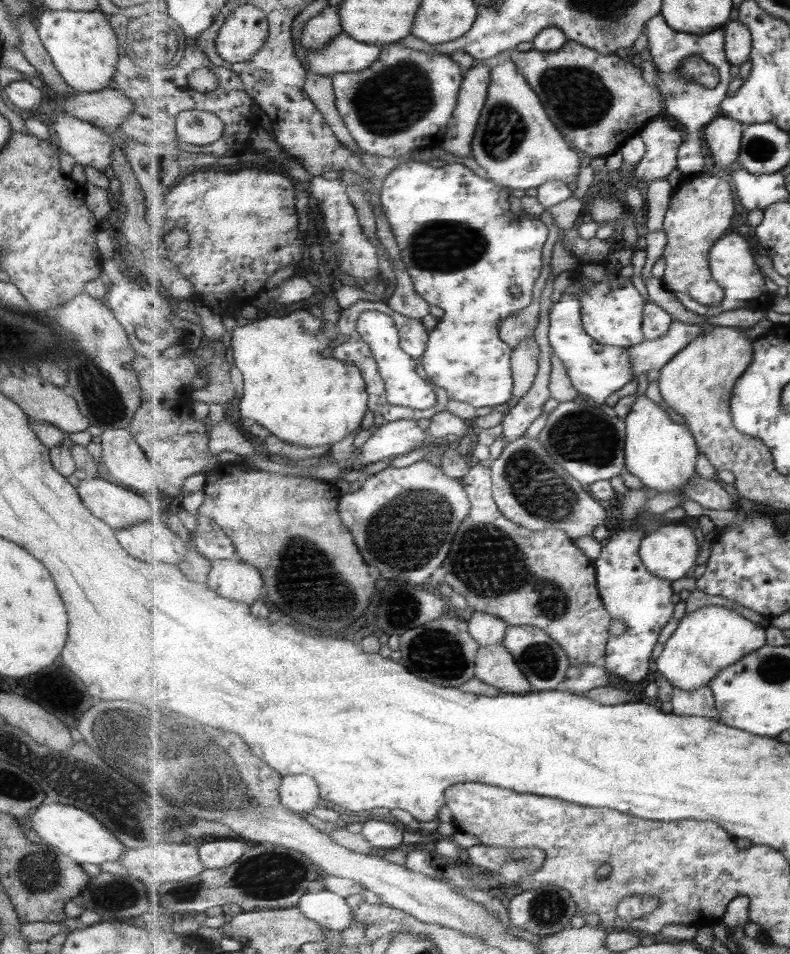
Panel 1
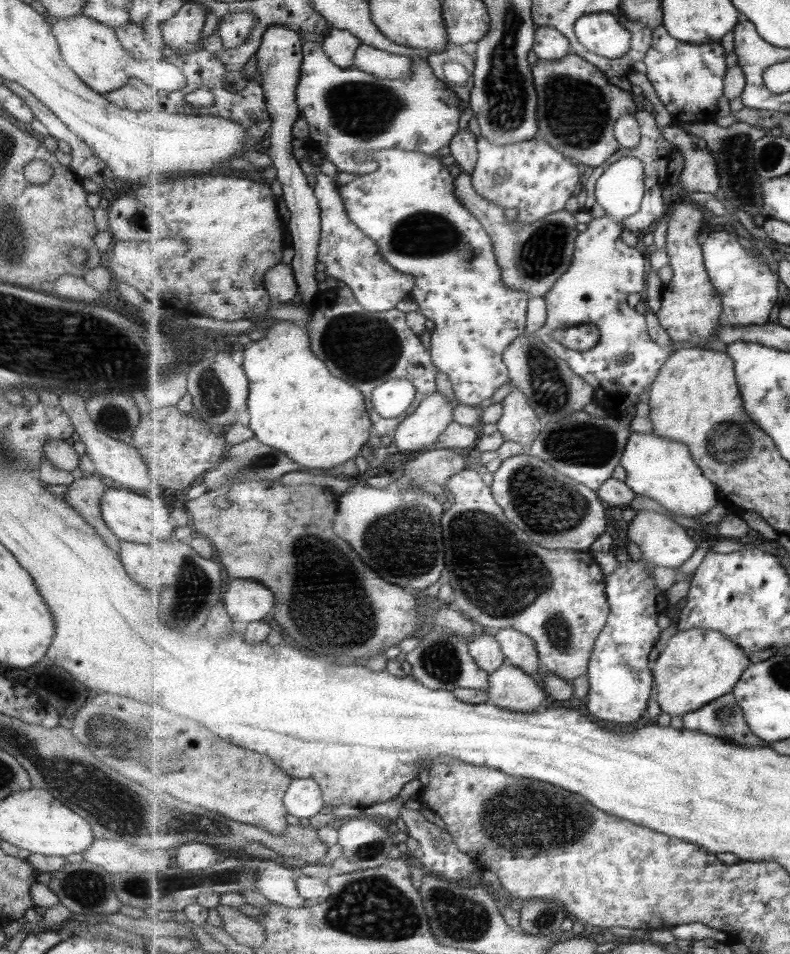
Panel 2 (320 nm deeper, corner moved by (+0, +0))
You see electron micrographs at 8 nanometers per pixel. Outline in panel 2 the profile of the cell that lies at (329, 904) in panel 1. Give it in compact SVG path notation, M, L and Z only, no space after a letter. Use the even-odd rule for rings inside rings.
M261 860L256 864L256 880L257 891L271 902L291 908L307 907L289 865L283 867L273 861Z

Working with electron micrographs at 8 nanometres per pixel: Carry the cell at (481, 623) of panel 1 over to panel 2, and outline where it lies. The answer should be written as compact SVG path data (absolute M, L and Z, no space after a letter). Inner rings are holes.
M481 630L481 635L469 640L469 648L475 662L490 675L508 661L494 631Z

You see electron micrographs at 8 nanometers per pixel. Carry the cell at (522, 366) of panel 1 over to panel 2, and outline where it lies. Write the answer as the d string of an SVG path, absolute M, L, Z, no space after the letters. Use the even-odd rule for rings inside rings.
M514 387L514 391L503 400L503 416L498 431L504 440L514 440L523 446L531 445L541 435L544 425L540 422L527 397Z

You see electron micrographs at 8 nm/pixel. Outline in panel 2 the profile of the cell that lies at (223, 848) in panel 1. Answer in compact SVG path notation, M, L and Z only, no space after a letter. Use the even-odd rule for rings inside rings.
M189 843L174 851L174 862L189 872L205 870L219 860L219 850L211 845Z

